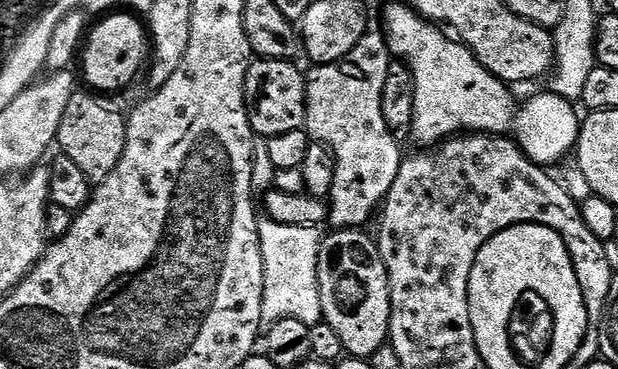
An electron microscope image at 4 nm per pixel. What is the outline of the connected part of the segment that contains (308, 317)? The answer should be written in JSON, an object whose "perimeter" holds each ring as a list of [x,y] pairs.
{"perimeter":[[[263,218],[258,224],[258,236],[265,266],[265,294],[262,302],[264,323],[272,324],[283,318],[297,318],[309,326],[322,323],[319,256],[323,236],[320,229],[285,226]]]}

